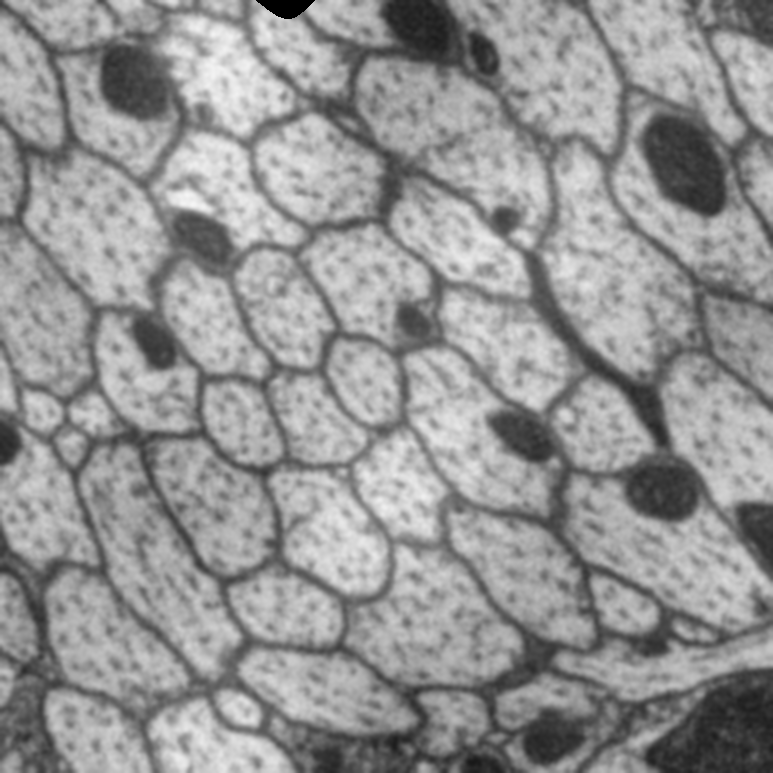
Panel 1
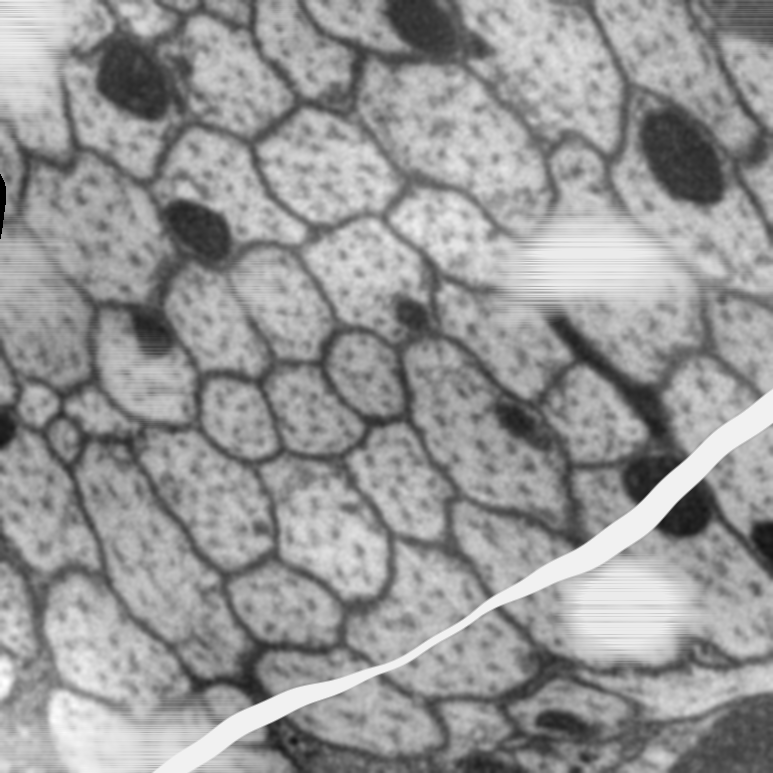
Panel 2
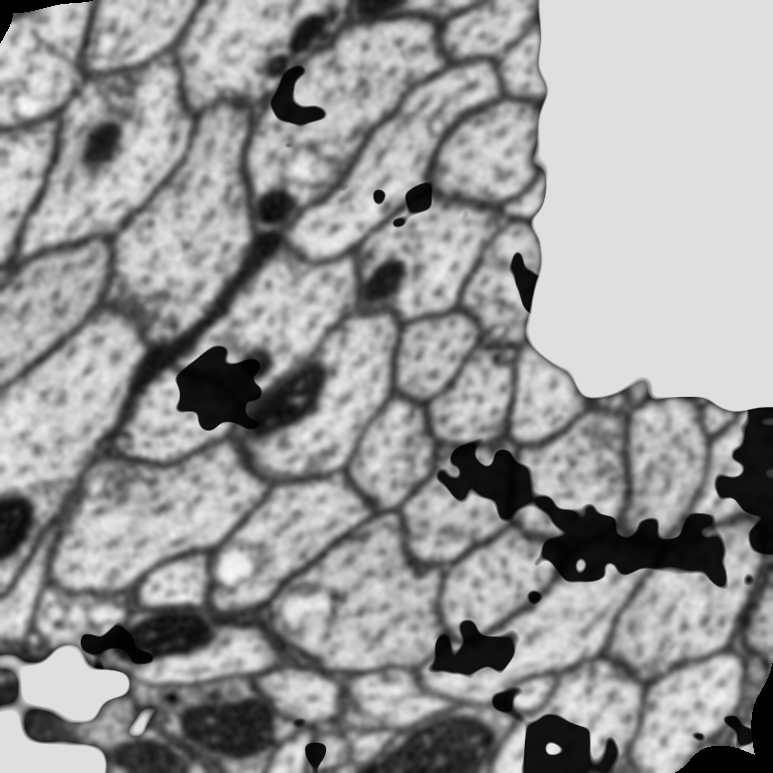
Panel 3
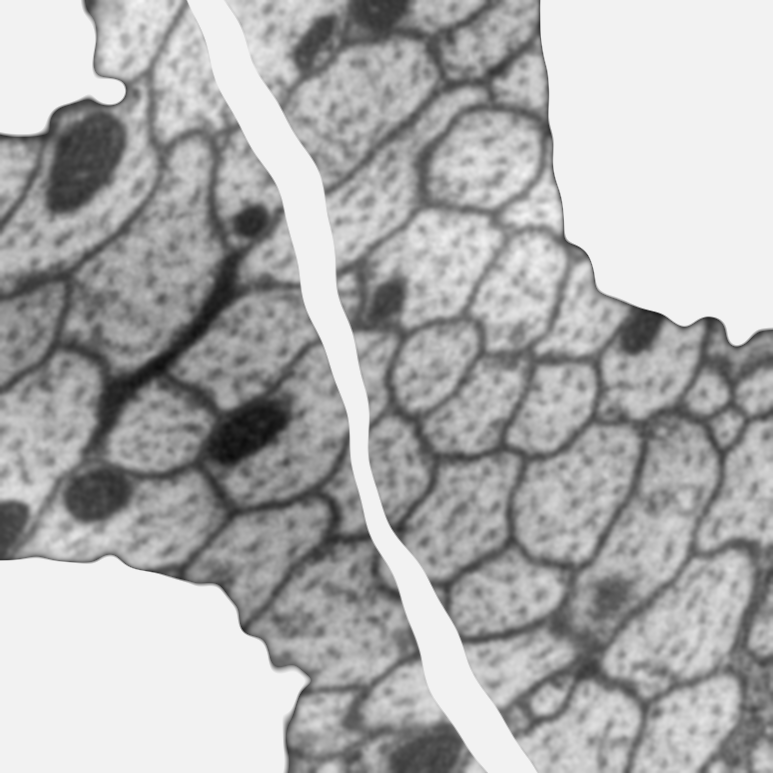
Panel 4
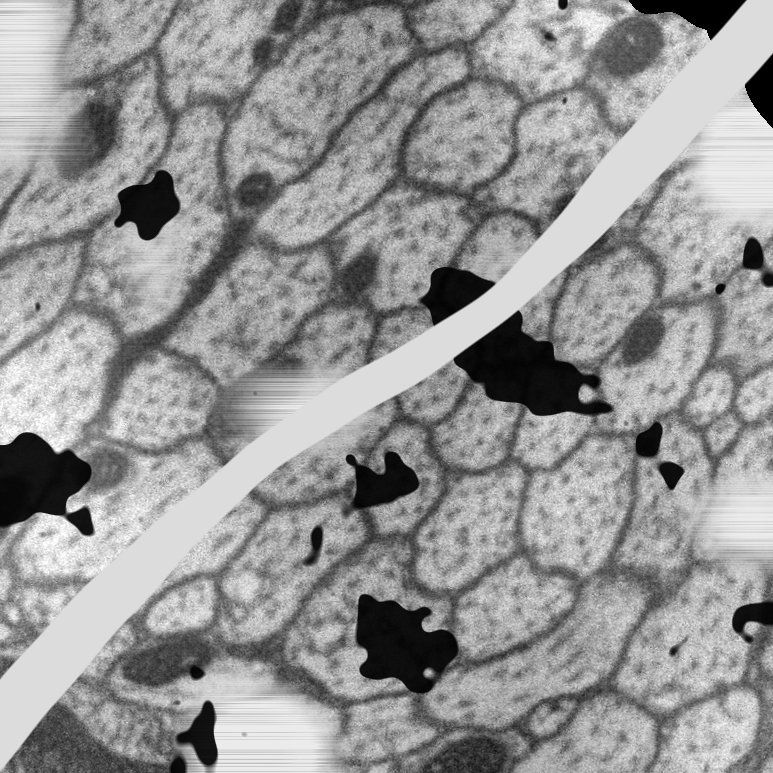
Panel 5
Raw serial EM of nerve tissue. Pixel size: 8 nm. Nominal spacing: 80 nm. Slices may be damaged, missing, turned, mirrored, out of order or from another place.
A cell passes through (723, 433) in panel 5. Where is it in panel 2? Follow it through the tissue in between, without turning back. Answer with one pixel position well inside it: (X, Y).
(64, 438)

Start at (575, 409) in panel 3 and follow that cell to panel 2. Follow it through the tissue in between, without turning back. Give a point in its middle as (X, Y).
(233, 412)

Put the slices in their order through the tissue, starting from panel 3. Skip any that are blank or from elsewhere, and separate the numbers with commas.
3, 5, 4, 1, 2

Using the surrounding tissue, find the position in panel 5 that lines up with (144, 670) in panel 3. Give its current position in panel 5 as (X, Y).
(163, 692)

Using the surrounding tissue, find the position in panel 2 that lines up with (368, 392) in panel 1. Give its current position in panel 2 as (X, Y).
(358, 376)

